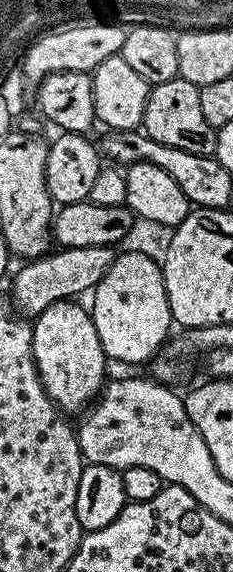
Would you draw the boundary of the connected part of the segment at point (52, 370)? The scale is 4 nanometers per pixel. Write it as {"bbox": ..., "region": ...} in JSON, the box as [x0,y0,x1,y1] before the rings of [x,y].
{"bbox":[31,299,106,415],"region":[[[76,299],[54,302],[31,322],[32,350],[40,382],[48,398],[65,415],[87,410],[106,384],[102,339],[98,339],[91,312],[79,303]]]}

